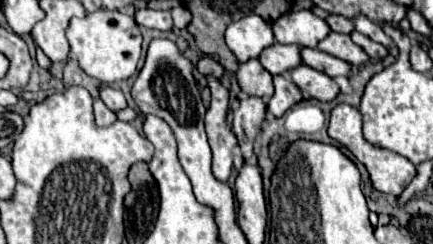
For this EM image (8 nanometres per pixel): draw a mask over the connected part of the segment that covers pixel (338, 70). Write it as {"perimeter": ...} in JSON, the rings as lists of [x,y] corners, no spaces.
{"perimeter":[[[304,47],[302,49],[302,61],[304,61],[304,65],[308,65],[308,67],[312,67],[316,71],[322,71],[328,77],[340,77],[340,75],[348,77],[350,71],[352,71],[350,63],[344,63],[342,59],[336,59],[336,57],[328,55],[328,53],[320,51],[320,49]]]}

